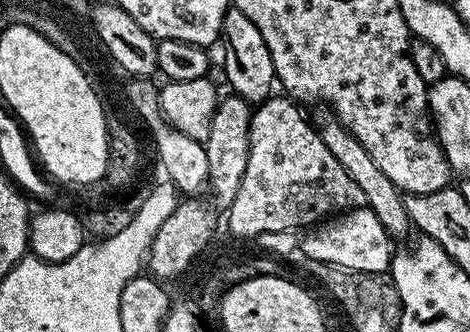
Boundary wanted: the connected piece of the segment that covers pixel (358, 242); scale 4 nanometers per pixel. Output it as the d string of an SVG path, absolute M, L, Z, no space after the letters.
M368 208L352 209L318 225L312 232L301 242L301 252L306 255L305 258L310 261L327 261L333 265L347 266L348 269L359 270L365 273L386 273L392 265L393 249L391 250L392 239L384 226L375 214Z

